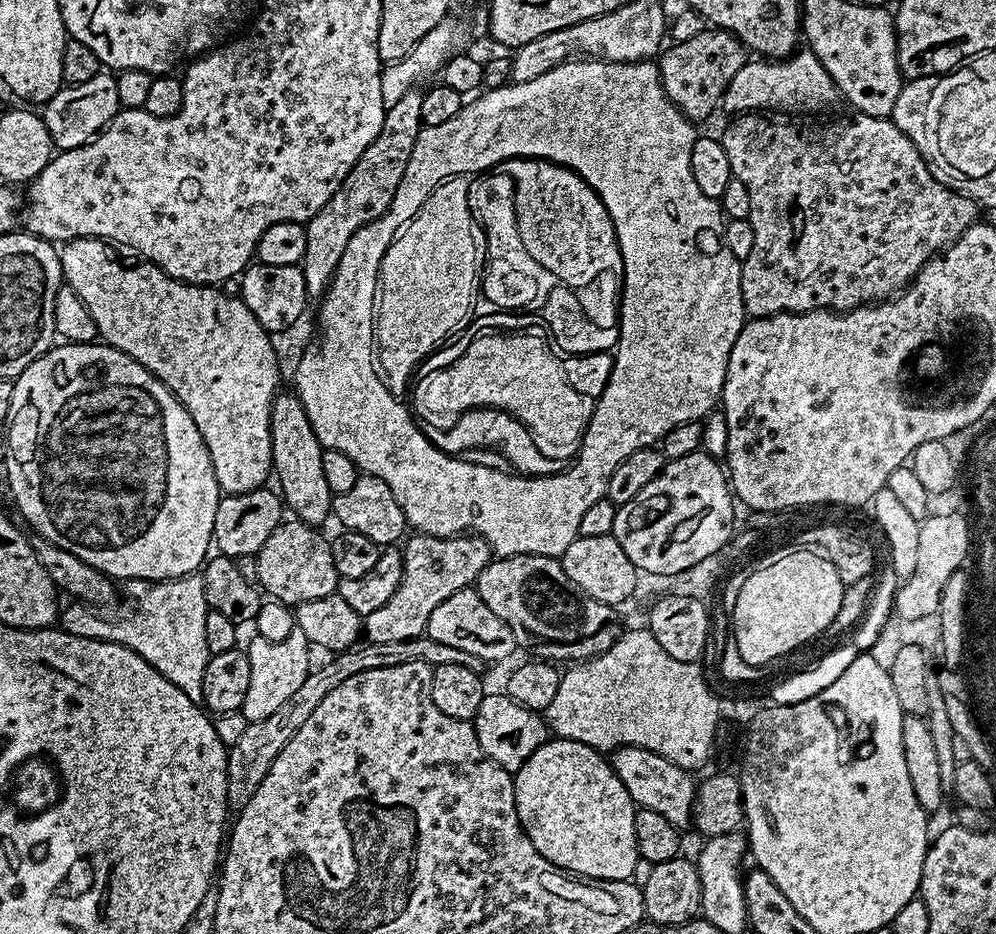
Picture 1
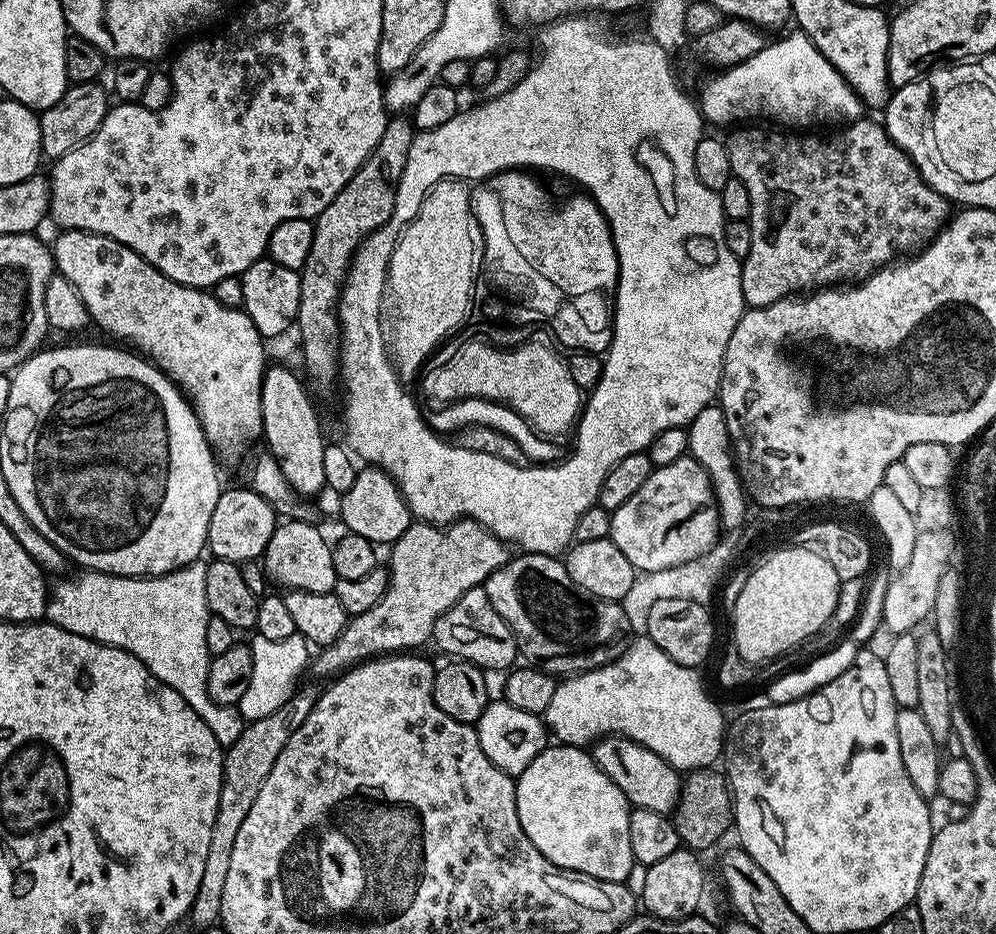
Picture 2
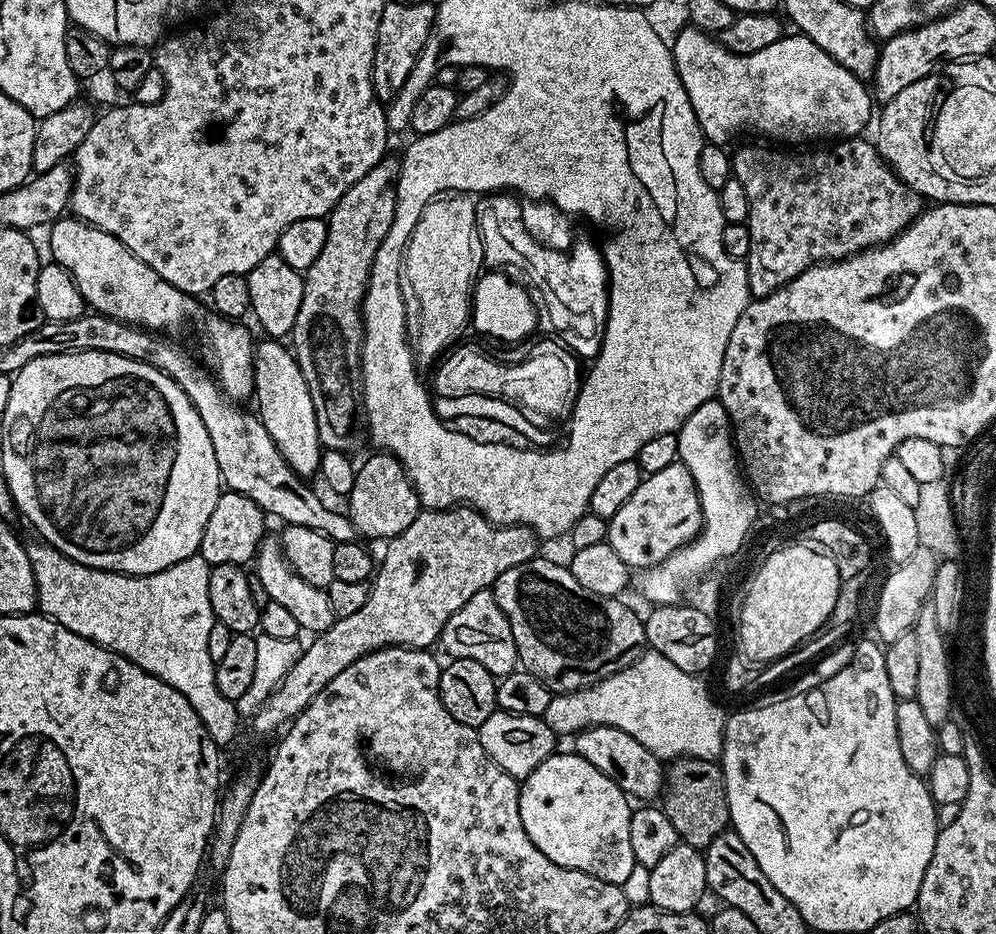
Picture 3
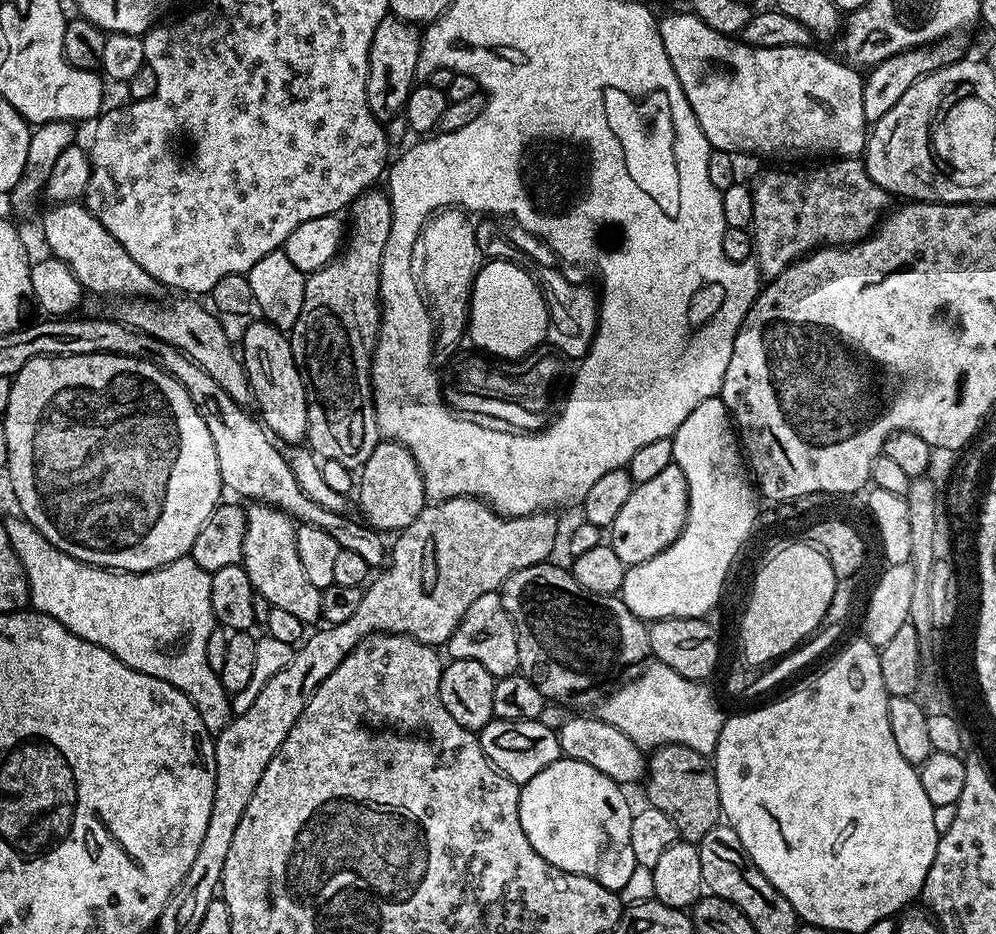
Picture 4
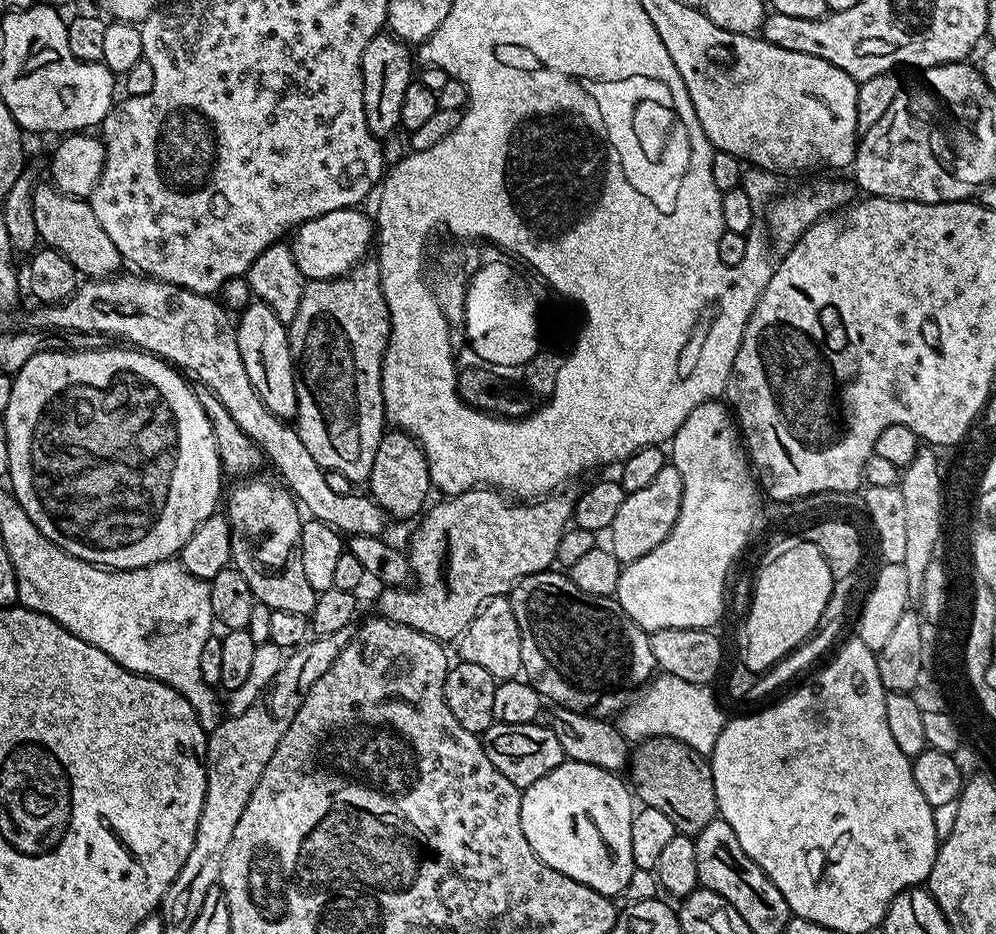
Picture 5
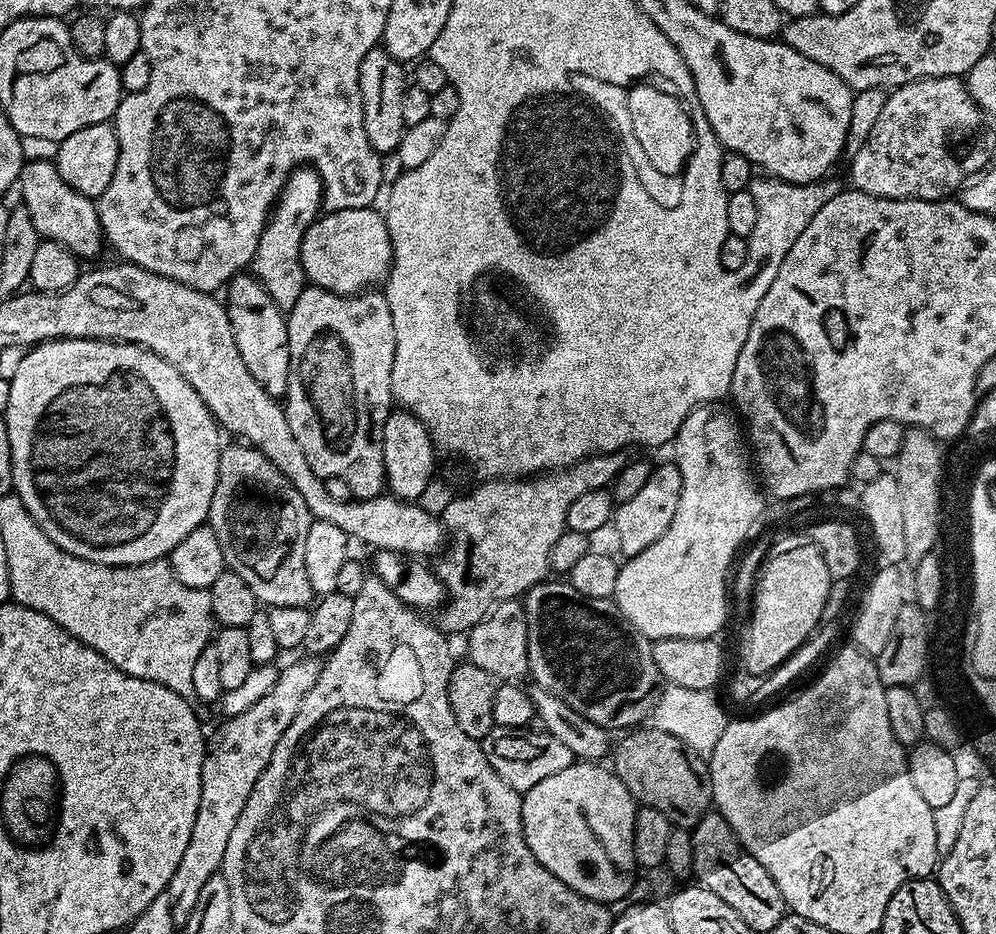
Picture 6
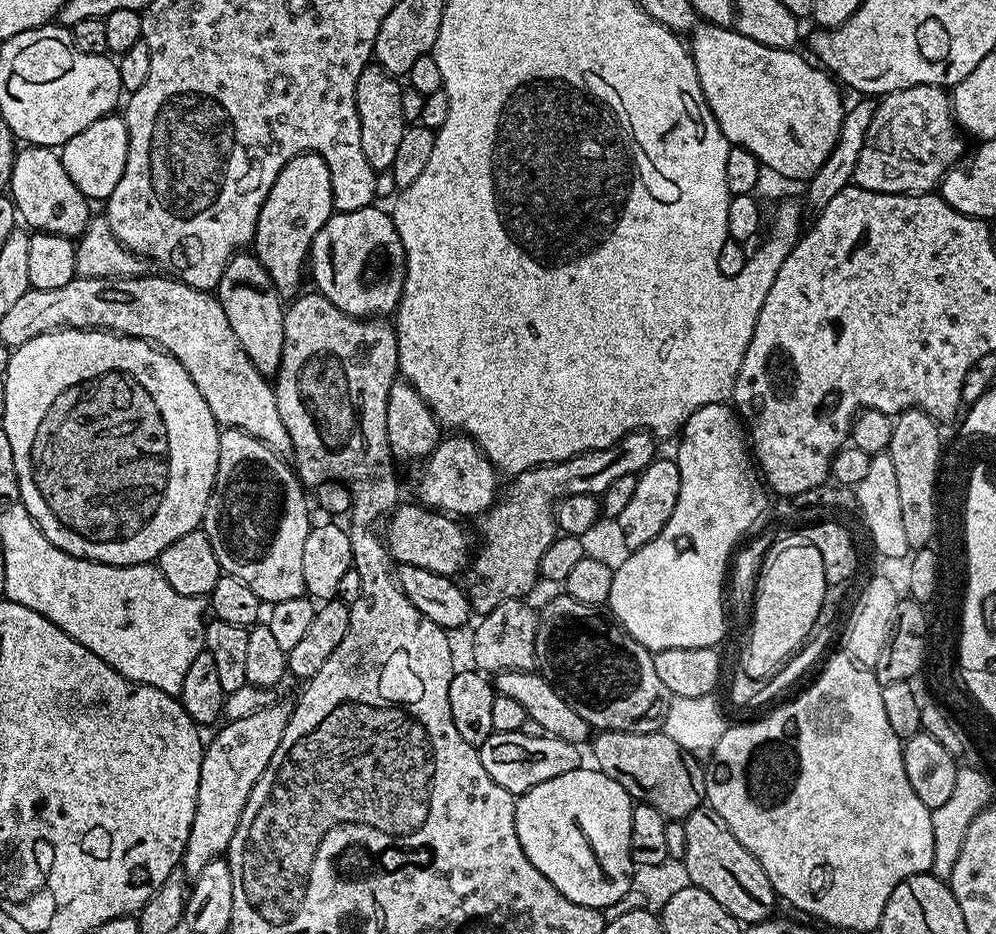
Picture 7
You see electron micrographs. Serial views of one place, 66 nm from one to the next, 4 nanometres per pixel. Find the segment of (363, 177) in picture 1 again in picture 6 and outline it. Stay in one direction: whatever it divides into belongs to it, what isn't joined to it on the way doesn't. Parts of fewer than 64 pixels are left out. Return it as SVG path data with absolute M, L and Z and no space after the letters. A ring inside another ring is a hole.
M306 286L302 290L298 302L286 313L288 321L288 345L290 346L290 374L288 375L288 391L282 397L282 407L286 414L286 422L290 422L290 431L302 446L302 454L306 454L306 462L310 462L310 470L318 474L321 480L326 478L342 478L346 486L350 486L353 497L357 500L370 500L385 491L384 459L382 458L382 426L389 412L393 411L392 387L390 374L394 370L394 318L390 314L390 306L386 302L383 291L365 290L354 296L339 296L325 288Z

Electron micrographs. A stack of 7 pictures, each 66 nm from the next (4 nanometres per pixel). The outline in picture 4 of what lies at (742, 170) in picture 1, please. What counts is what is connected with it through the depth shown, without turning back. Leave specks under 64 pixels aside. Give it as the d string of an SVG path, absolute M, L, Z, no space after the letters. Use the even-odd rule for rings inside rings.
M832 158L817 164L820 164L817 168L796 168L793 172L768 172L752 188L752 251L761 277L775 278L782 275L794 261L815 252L817 248L857 244L860 240L868 239L879 225L882 213L889 207L889 193L873 182L864 168L863 159Z

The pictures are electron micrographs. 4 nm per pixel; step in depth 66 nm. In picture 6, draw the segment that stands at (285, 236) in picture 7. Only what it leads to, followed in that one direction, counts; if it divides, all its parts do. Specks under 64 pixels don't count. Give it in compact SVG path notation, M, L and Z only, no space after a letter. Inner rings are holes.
M301 166L288 175L280 199L276 201L262 230L262 238L258 238L258 250L254 250L254 258L250 265L251 275L264 287L266 294L274 298L274 302L283 313L289 312L298 302L302 290L306 287L306 277L300 251L302 238L308 227L317 220L322 212L324 183L320 180L315 168Z

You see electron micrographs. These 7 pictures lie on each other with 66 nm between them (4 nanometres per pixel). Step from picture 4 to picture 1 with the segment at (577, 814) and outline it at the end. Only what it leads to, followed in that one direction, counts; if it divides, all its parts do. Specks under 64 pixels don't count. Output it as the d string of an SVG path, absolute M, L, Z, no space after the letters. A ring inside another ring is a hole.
M549 738L544 741L542 746L538 746L538 750L534 750L534 754L530 754L530 758L526 758L524 765L514 773L514 779L516 782L516 809L518 810L520 824L530 838L530 842L534 842L534 850L538 850L538 854L542 854L542 858L549 860L558 869L567 870L577 877L587 878L592 882L632 879L635 862L638 857L636 839L634 838L634 818L636 817L637 807L632 803L626 786L622 786L622 778L618 778L618 774L612 768L609 757L605 753L596 748L586 746L582 742Z

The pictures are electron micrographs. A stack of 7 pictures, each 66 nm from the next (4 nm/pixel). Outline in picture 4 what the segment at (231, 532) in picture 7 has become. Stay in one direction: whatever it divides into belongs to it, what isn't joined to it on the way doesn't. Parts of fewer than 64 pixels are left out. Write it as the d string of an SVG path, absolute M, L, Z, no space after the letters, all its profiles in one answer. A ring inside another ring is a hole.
M253 503L247 509L246 538L242 542L243 566L250 574L250 582L256 594L266 598L272 607L295 614L305 624L312 626L322 617L322 591L306 578L302 562L298 562L296 529L291 516L268 504Z

